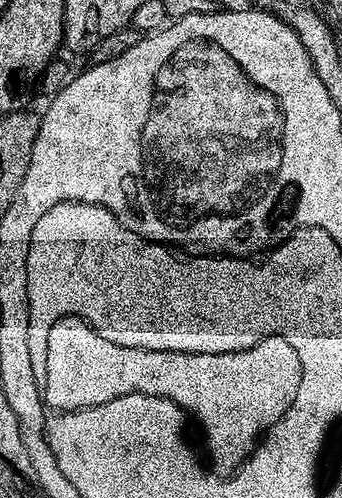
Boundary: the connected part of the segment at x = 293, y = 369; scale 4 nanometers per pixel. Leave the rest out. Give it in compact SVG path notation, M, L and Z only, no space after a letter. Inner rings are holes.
M65 315L46 334L46 366L44 368L44 403L47 408L58 413L78 413L83 409L98 409L105 403L114 403L125 395L147 395L150 399L167 399L188 414L194 415L202 426L206 438L206 451L213 470L219 473L234 473L250 458L250 452L261 440L270 426L284 417L296 401L302 366L300 357L288 341L279 335L269 335L264 341L243 351L232 353L184 353L183 351L157 351L143 347L116 345L100 337L77 315Z

